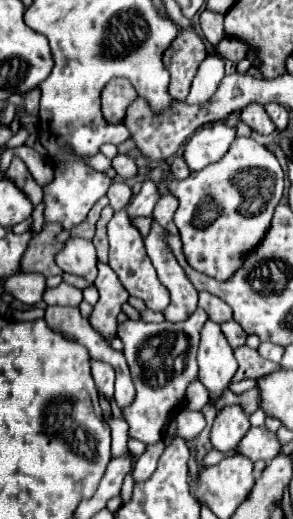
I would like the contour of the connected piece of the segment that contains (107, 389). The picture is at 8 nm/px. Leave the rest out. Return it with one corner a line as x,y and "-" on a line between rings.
92,360
92,378
96,388
110,400
114,396
114,368
108,362

